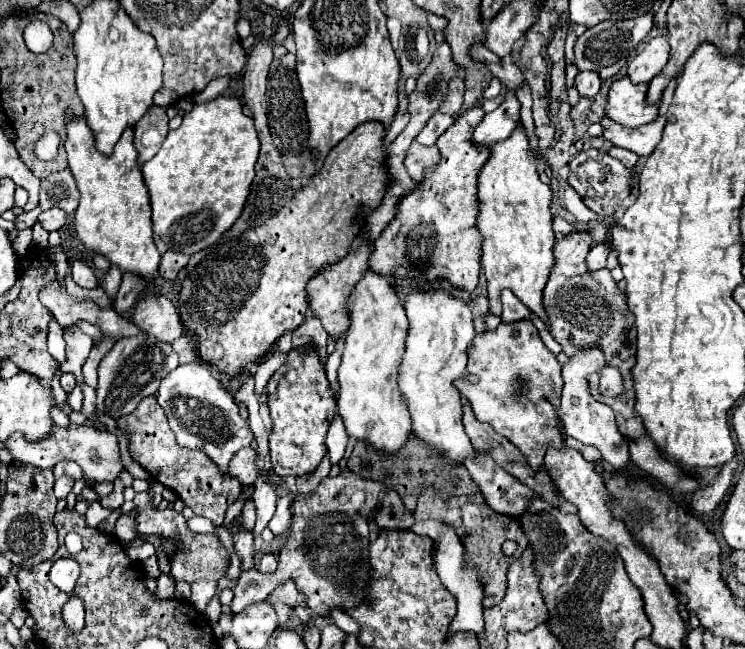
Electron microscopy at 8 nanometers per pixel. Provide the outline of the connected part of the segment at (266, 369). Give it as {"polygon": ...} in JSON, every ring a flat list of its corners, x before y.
{"polygon":[[274,353,268,361,261,364,255,375,255,387,254,391,256,394,263,394,265,391,265,387,270,379,270,377,274,374,274,372,286,362,287,353]]}

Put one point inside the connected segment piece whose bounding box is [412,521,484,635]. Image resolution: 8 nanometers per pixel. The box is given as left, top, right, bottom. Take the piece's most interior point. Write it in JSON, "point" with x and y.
{"point":[463,583]}

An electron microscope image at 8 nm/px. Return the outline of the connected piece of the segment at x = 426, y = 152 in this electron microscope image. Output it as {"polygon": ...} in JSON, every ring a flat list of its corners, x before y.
{"polygon":[[412,143,410,149,408,149,408,155,406,155,406,169,410,173,410,177,420,183,424,179,424,171,426,169,434,169,440,161,440,151,436,145,432,147,426,147,426,145,420,145,420,143]]}

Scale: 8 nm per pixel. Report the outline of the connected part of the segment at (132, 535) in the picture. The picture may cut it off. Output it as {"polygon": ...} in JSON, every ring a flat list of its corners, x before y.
{"polygon":[[130,511,126,515,122,515,116,523,116,537,122,543,130,543,132,539,136,539,136,527,134,527,134,519,136,519,136,511]]}

